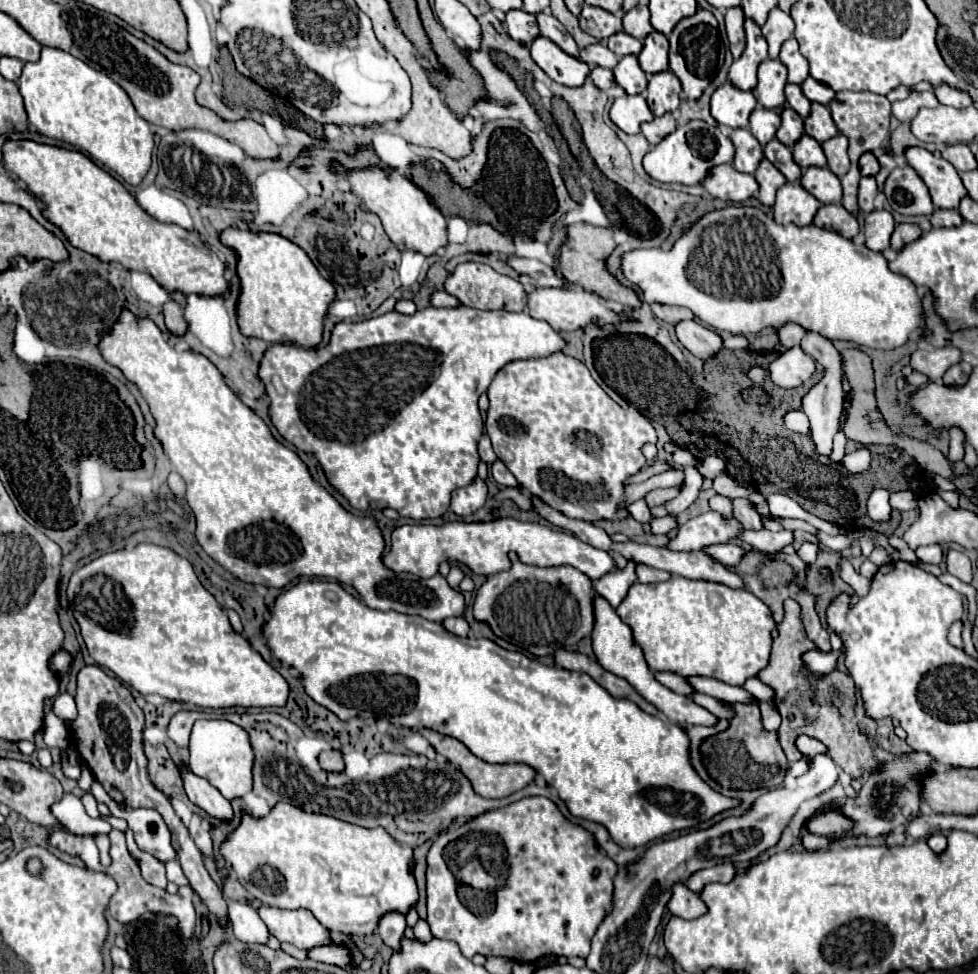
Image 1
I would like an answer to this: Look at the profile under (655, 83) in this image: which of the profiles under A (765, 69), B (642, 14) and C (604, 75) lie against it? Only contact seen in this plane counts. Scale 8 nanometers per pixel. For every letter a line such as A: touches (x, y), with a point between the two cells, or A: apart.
A: apart
B: apart
C: apart

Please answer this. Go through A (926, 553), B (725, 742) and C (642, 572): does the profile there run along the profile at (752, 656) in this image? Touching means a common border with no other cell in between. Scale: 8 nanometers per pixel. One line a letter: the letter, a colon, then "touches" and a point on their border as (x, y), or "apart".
A: apart
B: apart
C: touches (654, 582)

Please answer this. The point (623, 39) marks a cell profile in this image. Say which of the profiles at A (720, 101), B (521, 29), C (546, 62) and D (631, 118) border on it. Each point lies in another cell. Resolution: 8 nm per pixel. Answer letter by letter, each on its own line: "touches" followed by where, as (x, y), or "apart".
A: apart
B: apart
C: apart
D: apart

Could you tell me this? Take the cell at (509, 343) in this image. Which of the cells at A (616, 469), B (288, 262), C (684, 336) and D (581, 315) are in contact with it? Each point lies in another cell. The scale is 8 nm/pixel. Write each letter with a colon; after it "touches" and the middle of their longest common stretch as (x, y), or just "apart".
A: touches (520, 359)
B: touches (294, 344)
C: apart
D: touches (544, 321)

